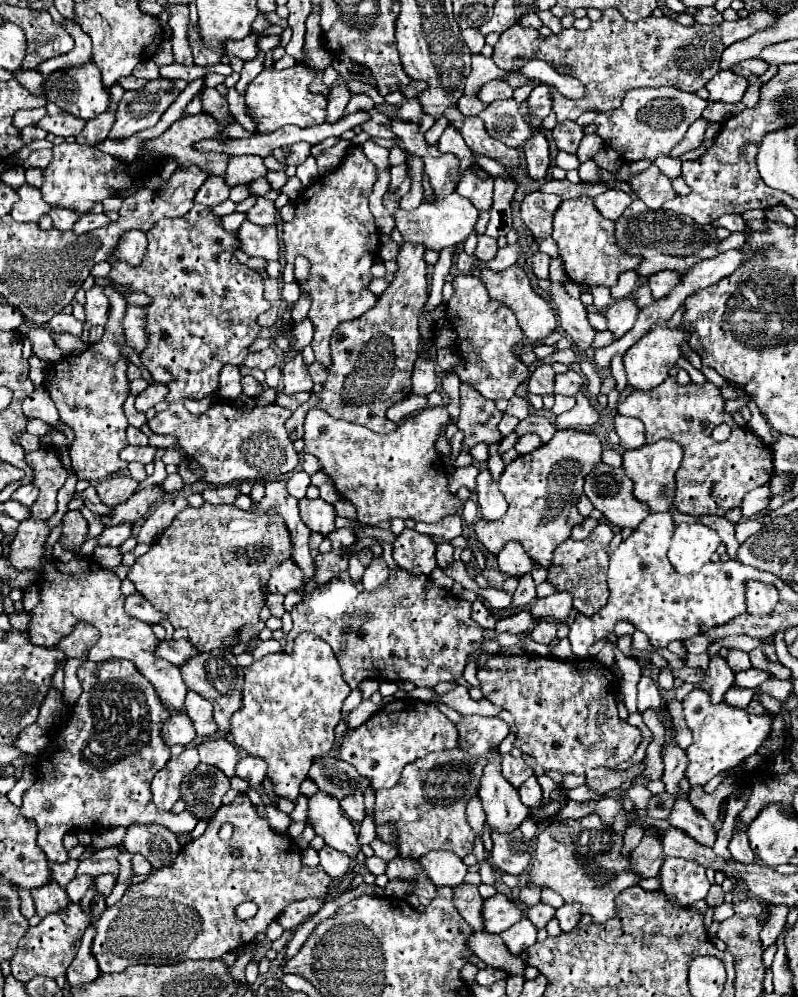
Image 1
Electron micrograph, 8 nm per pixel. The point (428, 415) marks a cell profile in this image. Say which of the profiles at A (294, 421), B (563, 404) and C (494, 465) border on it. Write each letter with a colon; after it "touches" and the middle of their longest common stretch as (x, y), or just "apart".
A: touches (346, 420)
B: apart
C: apart

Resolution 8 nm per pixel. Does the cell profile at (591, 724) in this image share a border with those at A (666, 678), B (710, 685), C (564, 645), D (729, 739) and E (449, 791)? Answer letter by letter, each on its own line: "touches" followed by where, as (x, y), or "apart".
A: apart
B: apart
C: touches (561, 659)
D: apart
E: apart

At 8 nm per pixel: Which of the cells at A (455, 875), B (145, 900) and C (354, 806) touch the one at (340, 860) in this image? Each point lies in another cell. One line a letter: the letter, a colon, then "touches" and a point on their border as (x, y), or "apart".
A: apart
B: touches (326, 873)
C: apart

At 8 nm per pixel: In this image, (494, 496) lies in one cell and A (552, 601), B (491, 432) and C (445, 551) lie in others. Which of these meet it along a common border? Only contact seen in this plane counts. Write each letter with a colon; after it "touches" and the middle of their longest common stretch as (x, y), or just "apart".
A: apart
B: apart
C: apart

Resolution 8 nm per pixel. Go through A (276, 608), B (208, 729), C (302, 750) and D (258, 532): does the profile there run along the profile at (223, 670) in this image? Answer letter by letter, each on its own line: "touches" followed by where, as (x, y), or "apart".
A: apart
B: touches (211, 705)
C: touches (241, 701)
D: touches (210, 651)

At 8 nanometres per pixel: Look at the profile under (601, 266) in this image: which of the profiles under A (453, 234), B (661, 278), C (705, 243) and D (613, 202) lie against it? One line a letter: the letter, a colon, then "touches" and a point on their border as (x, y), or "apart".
A: apart
B: apart
C: touches (624, 251)
D: touches (599, 212)

